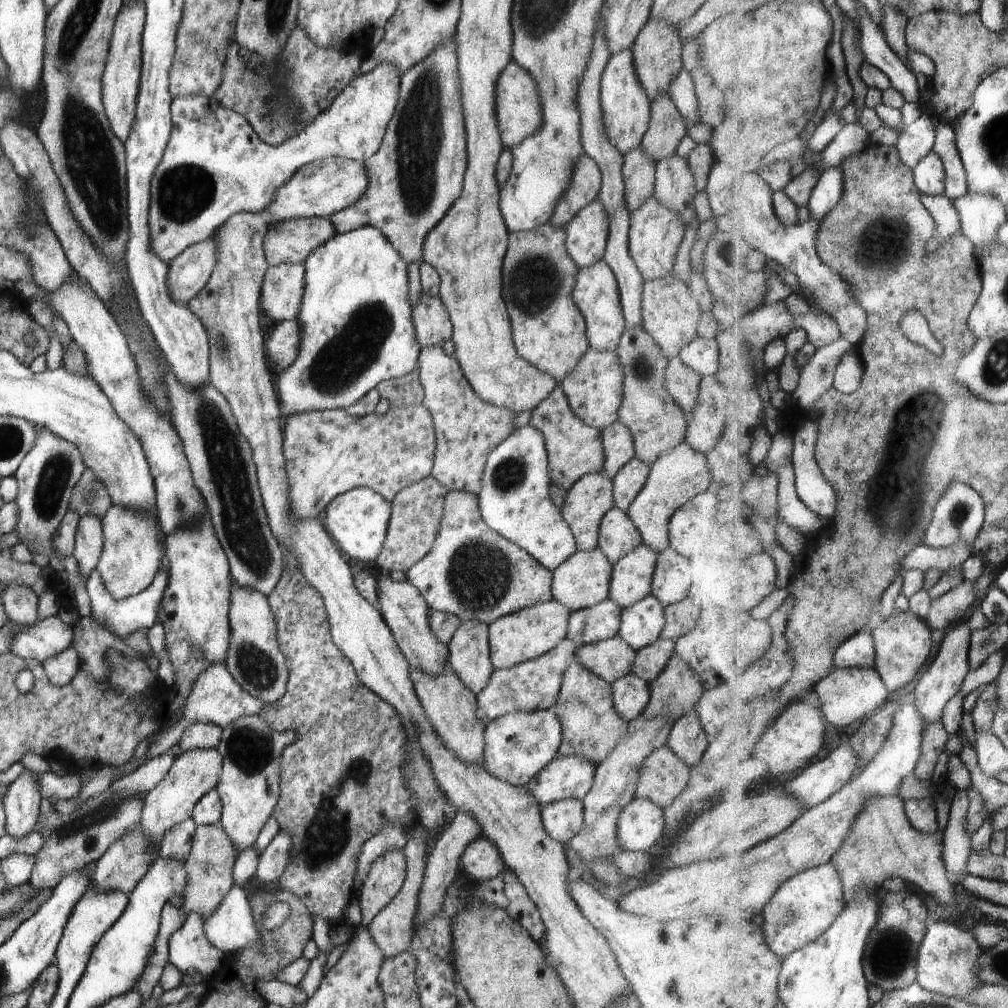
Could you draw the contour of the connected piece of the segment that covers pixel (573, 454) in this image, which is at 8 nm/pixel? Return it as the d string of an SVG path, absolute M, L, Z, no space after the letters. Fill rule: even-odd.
M560 385L548 395L534 410L532 410L529 425L538 429L545 438L545 449L547 452L548 470L551 484L568 490L581 476L590 473L600 473L603 470L604 451L601 432L594 427L583 423L571 410L566 400L564 391Z

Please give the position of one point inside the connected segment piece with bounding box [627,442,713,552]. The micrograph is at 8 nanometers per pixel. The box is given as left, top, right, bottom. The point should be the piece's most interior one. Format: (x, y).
(676, 477)

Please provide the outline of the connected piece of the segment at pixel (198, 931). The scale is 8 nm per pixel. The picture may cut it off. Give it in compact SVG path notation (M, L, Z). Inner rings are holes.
M190 912L180 930L177 930L168 939L169 960L182 974L202 974L208 981L223 964L224 953L219 951L204 934L203 916Z

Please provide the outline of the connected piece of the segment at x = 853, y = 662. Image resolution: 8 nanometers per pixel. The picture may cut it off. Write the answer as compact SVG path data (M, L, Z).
M862 630L844 640L836 654L836 668L874 668L877 666L877 656L877 639L873 633Z

